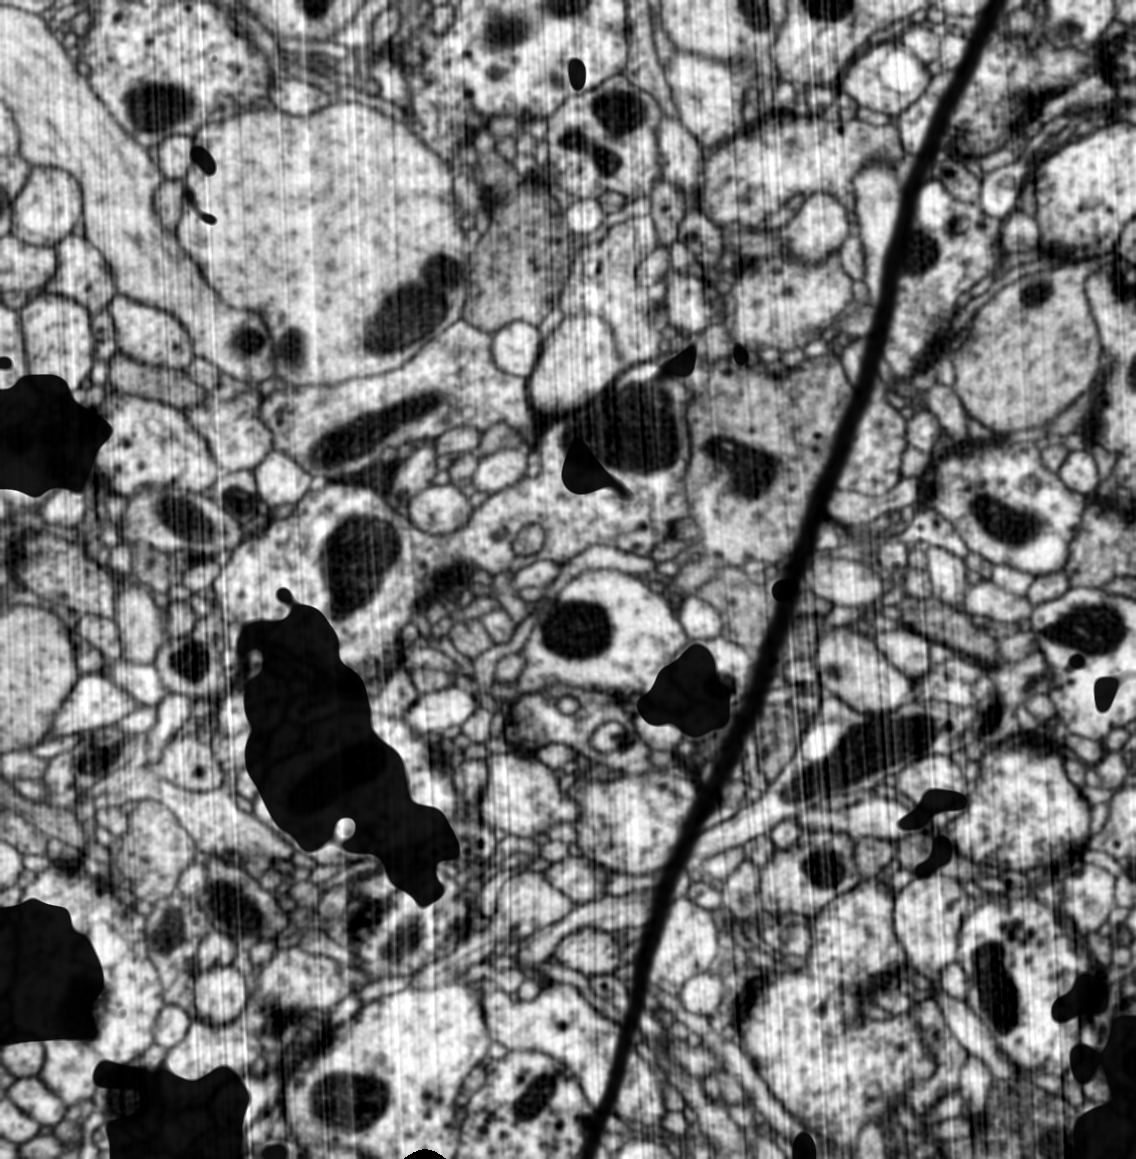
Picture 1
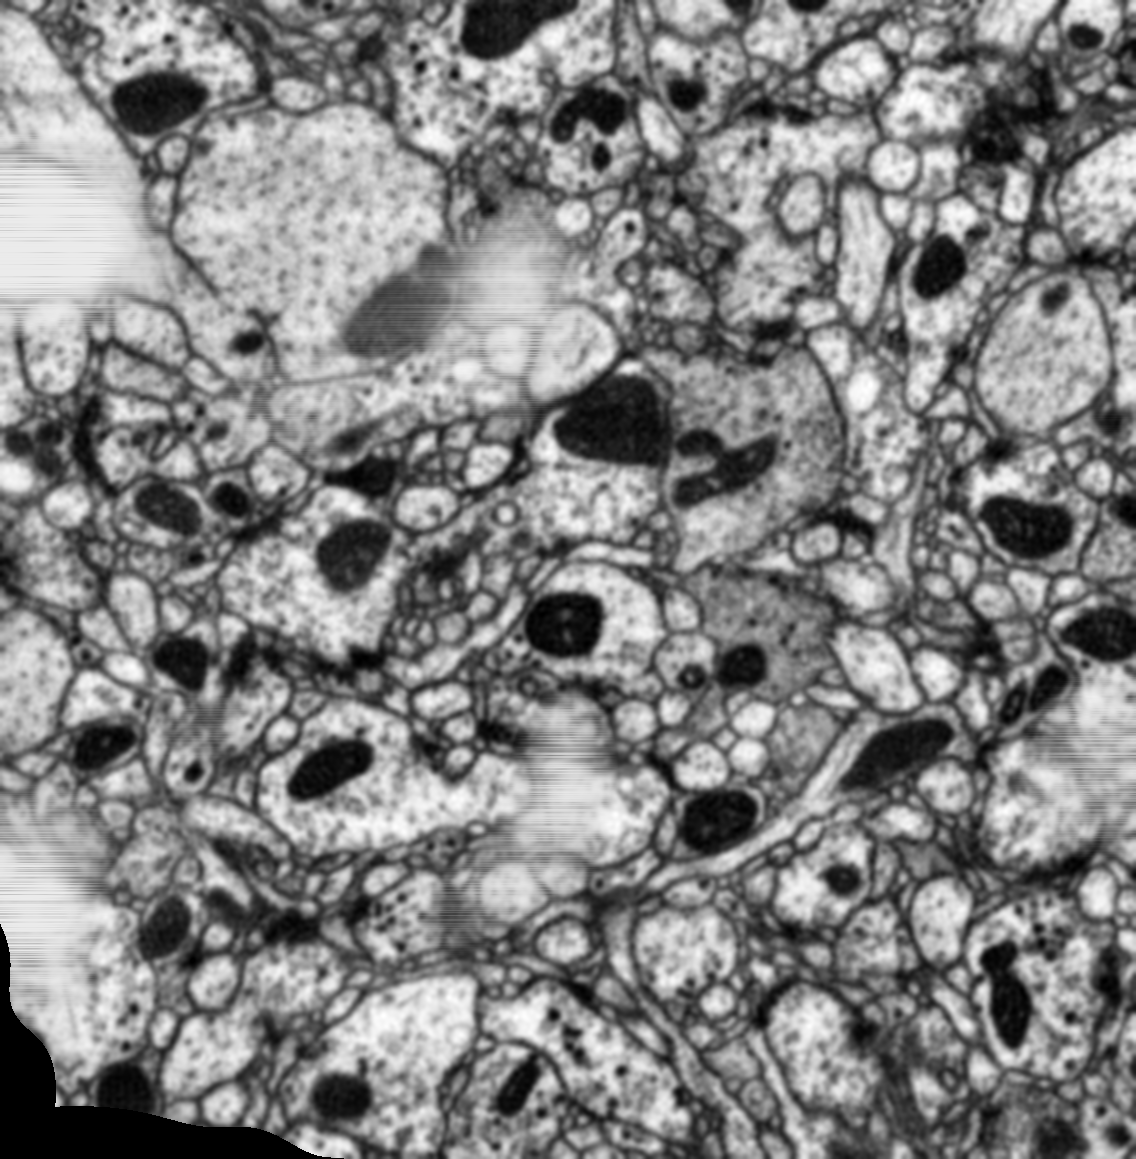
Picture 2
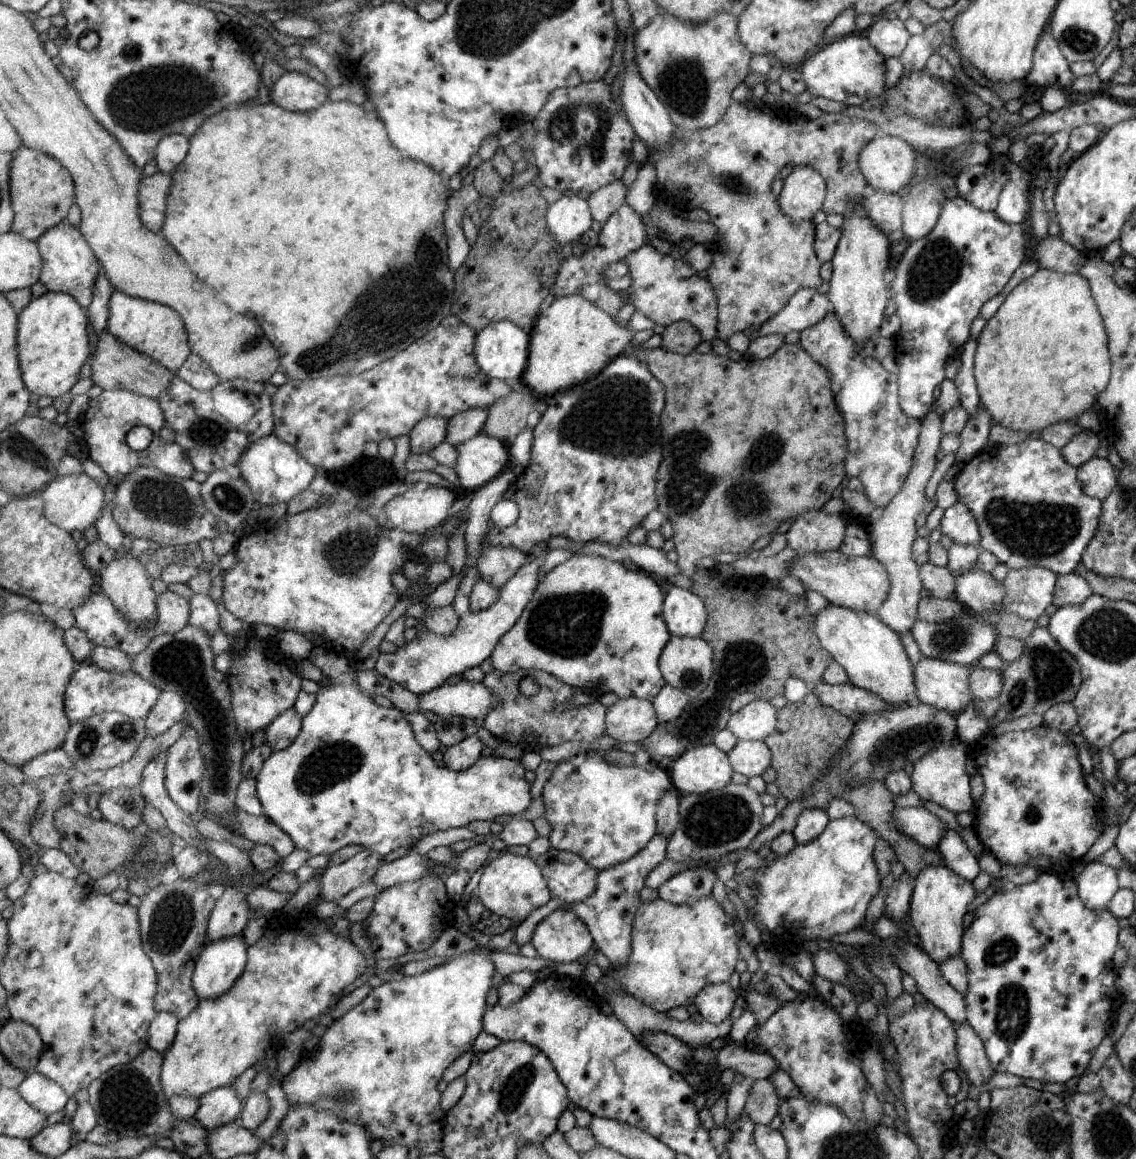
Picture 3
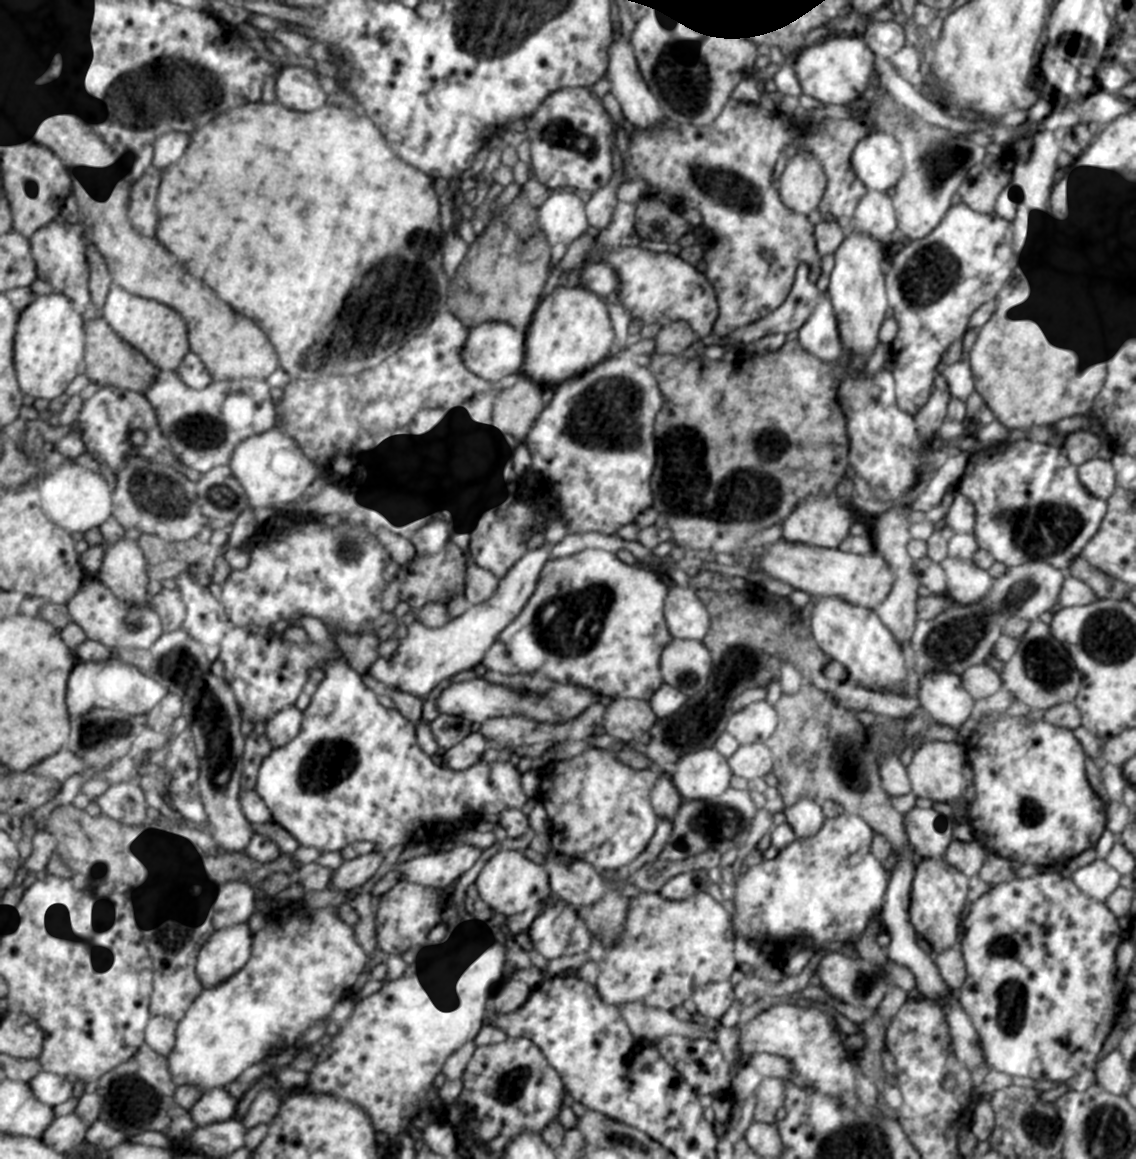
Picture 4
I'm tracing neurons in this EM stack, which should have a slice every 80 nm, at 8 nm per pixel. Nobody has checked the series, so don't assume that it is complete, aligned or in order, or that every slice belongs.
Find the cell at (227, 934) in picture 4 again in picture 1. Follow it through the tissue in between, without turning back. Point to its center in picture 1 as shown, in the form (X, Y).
(221, 993)

